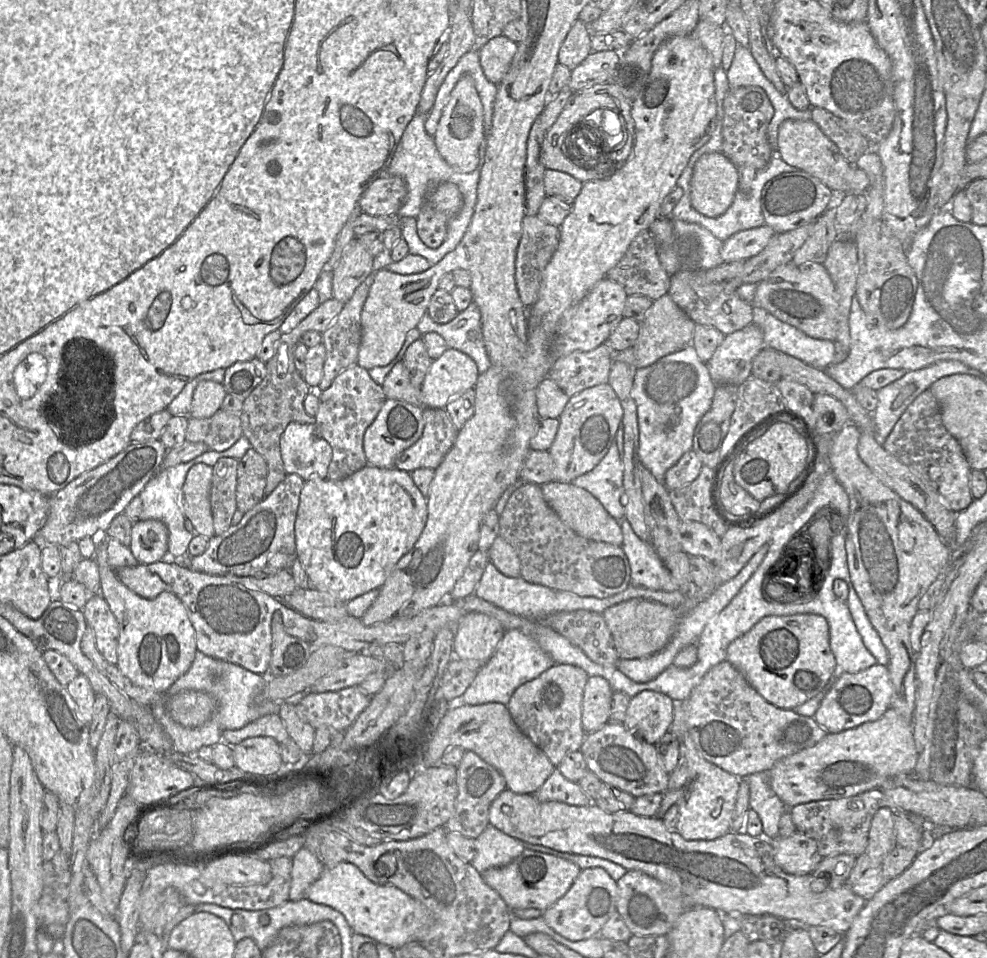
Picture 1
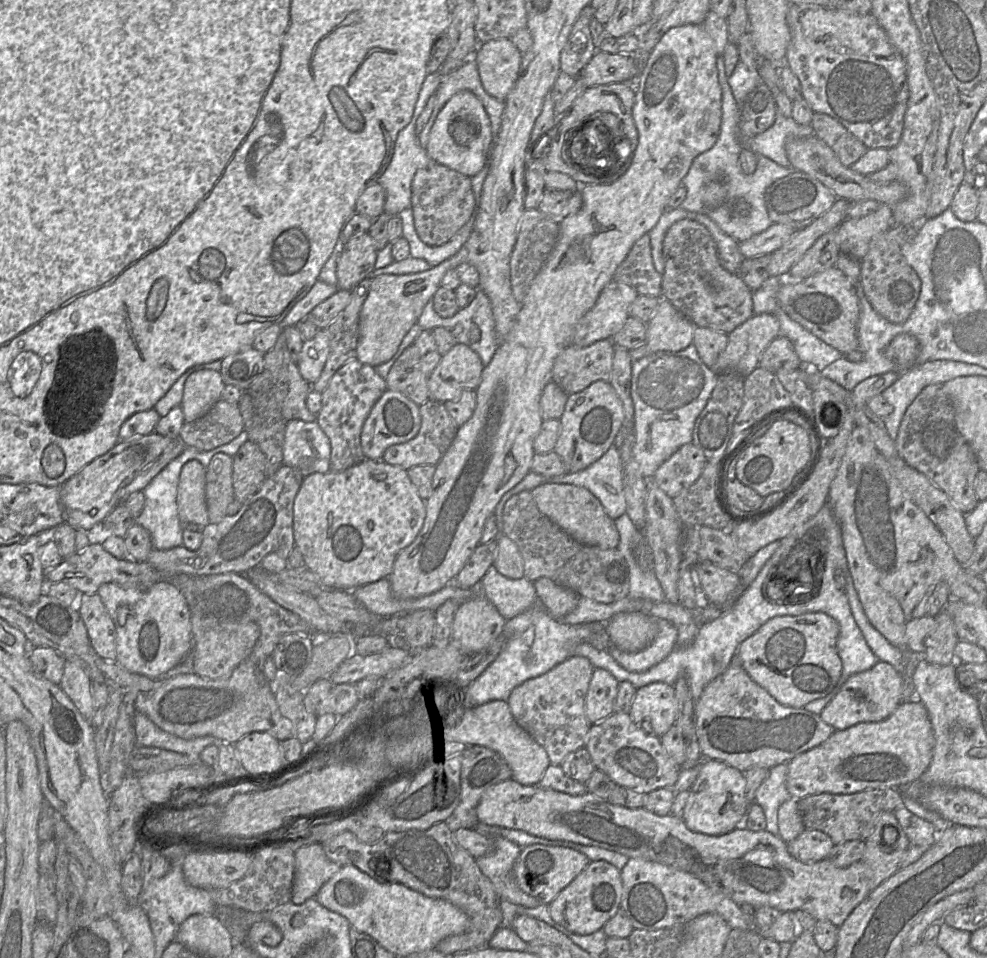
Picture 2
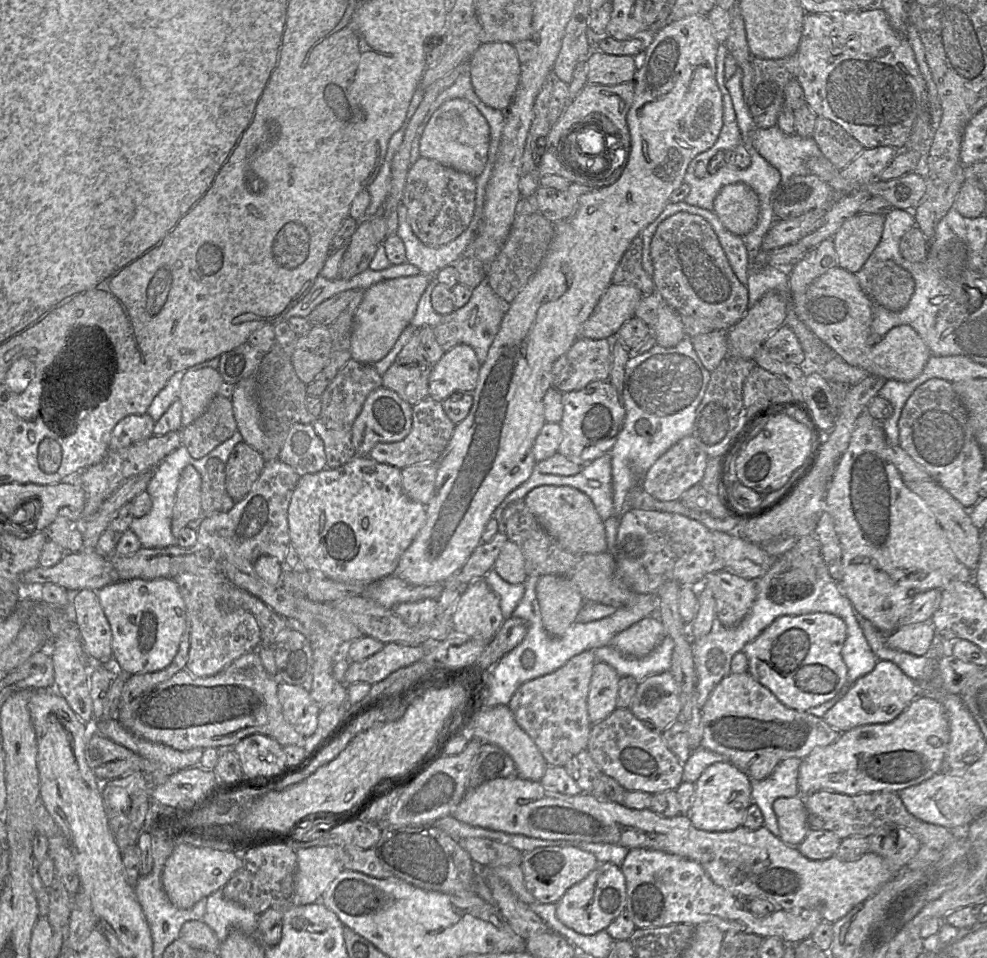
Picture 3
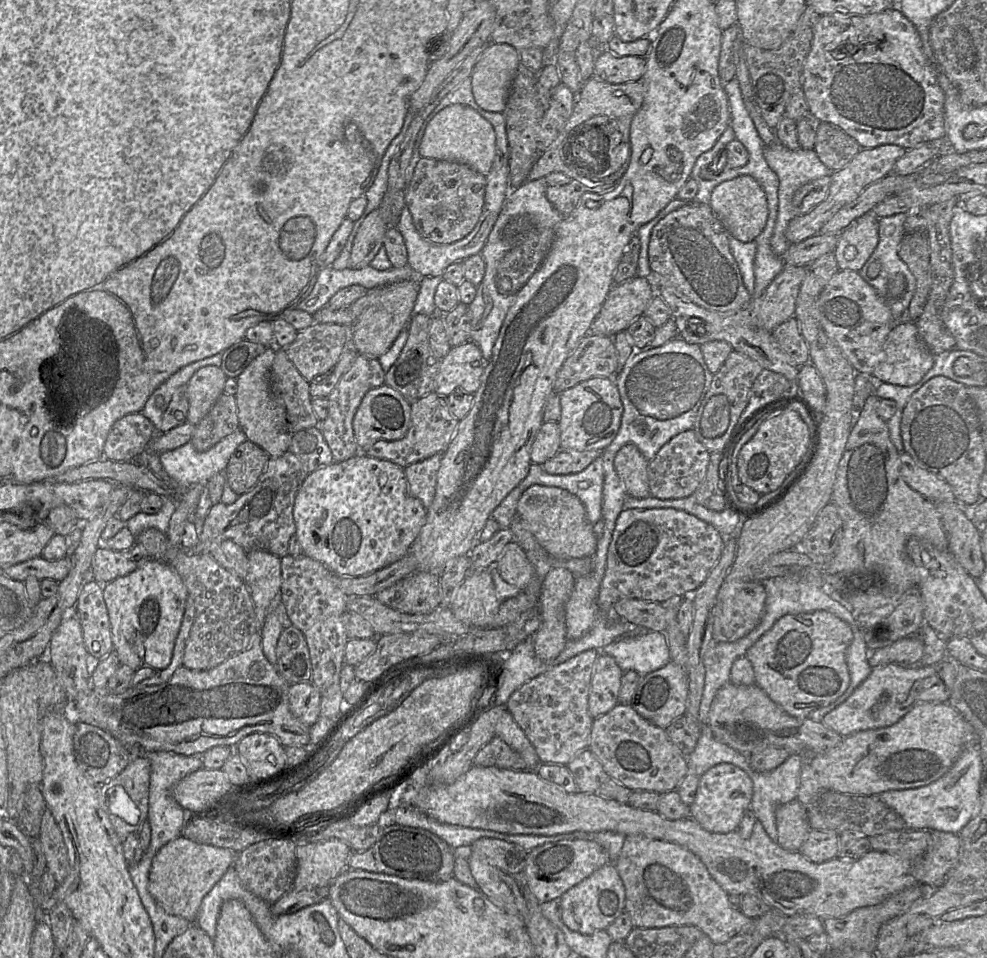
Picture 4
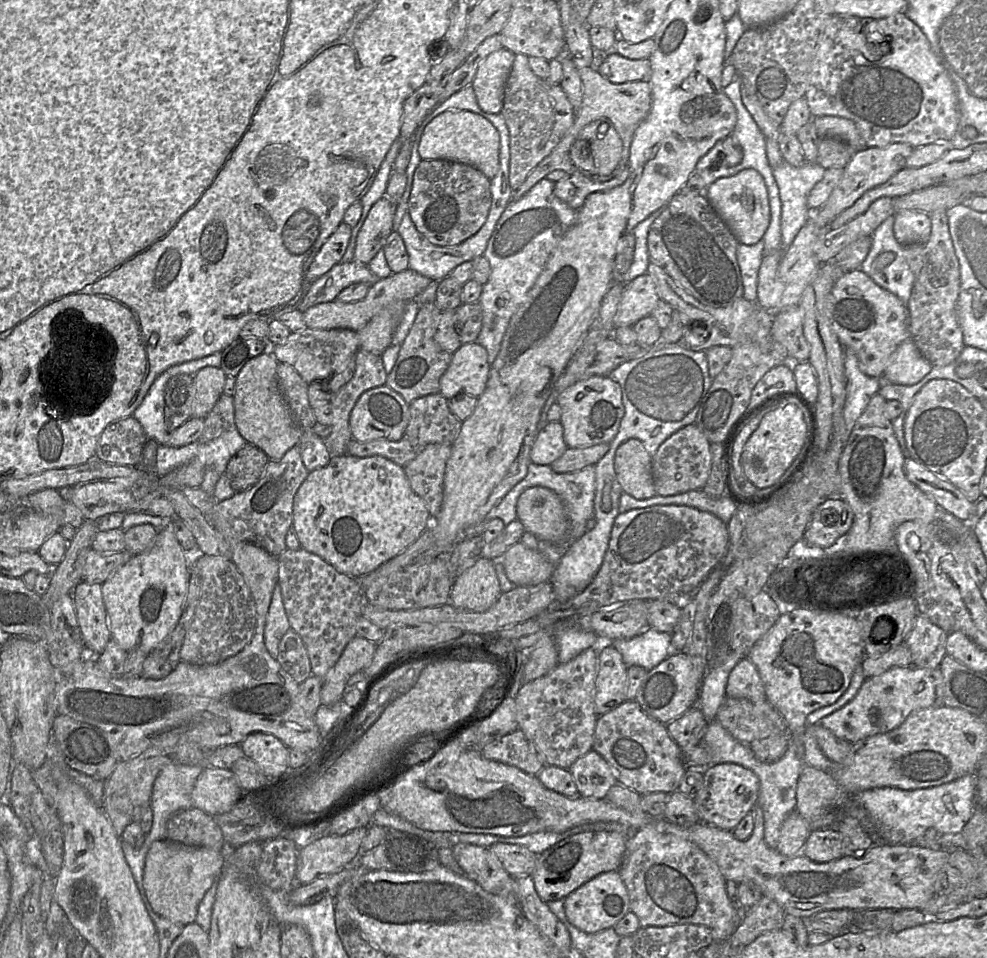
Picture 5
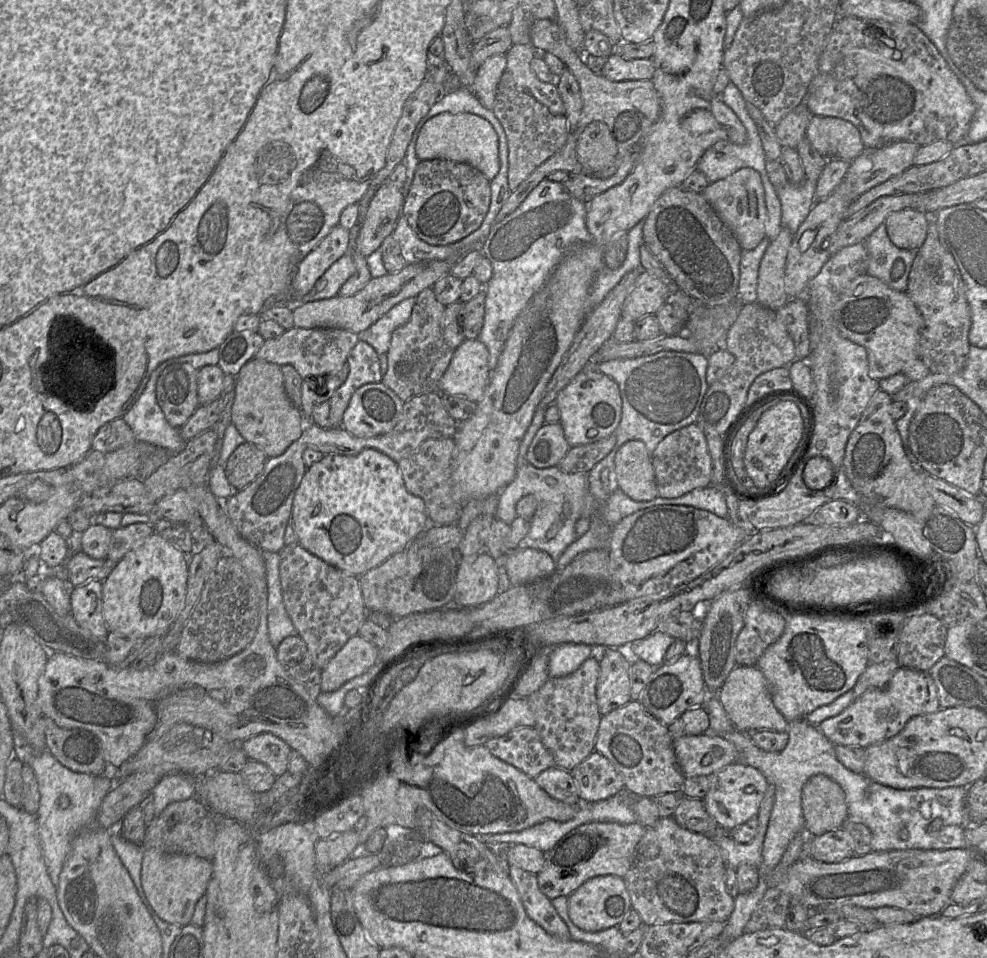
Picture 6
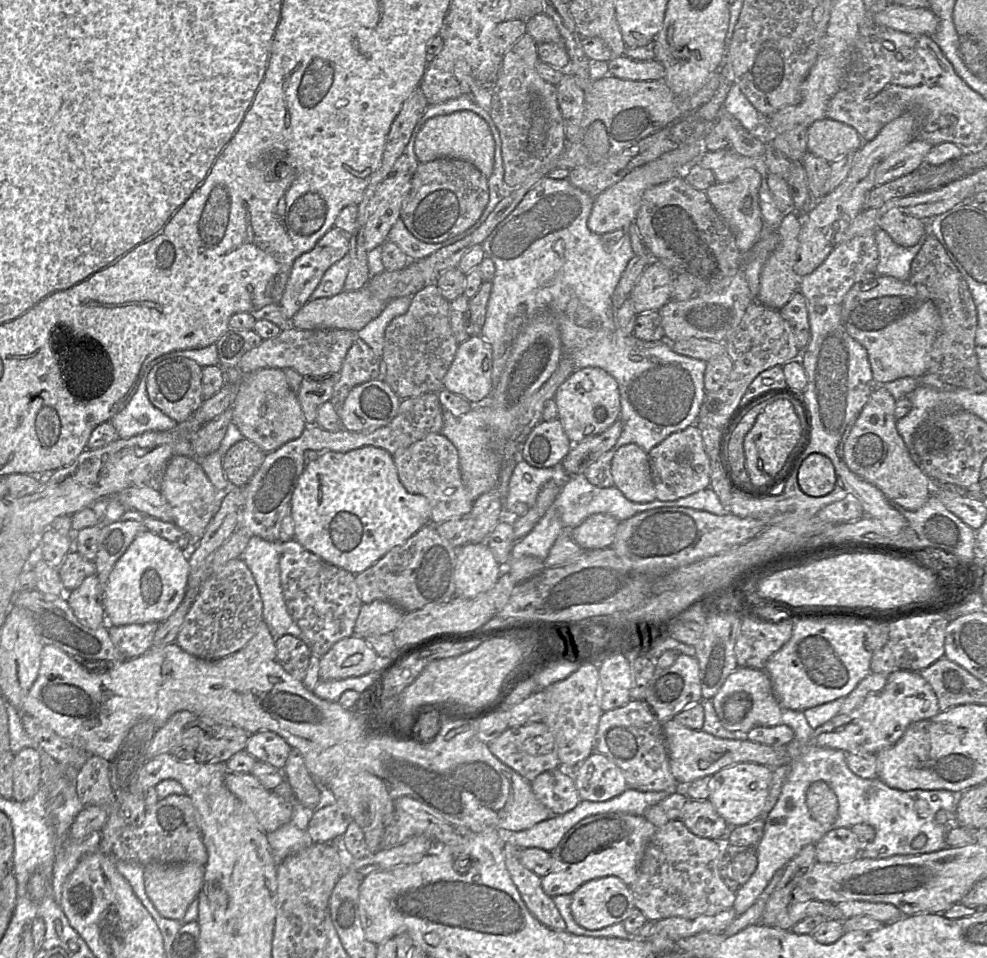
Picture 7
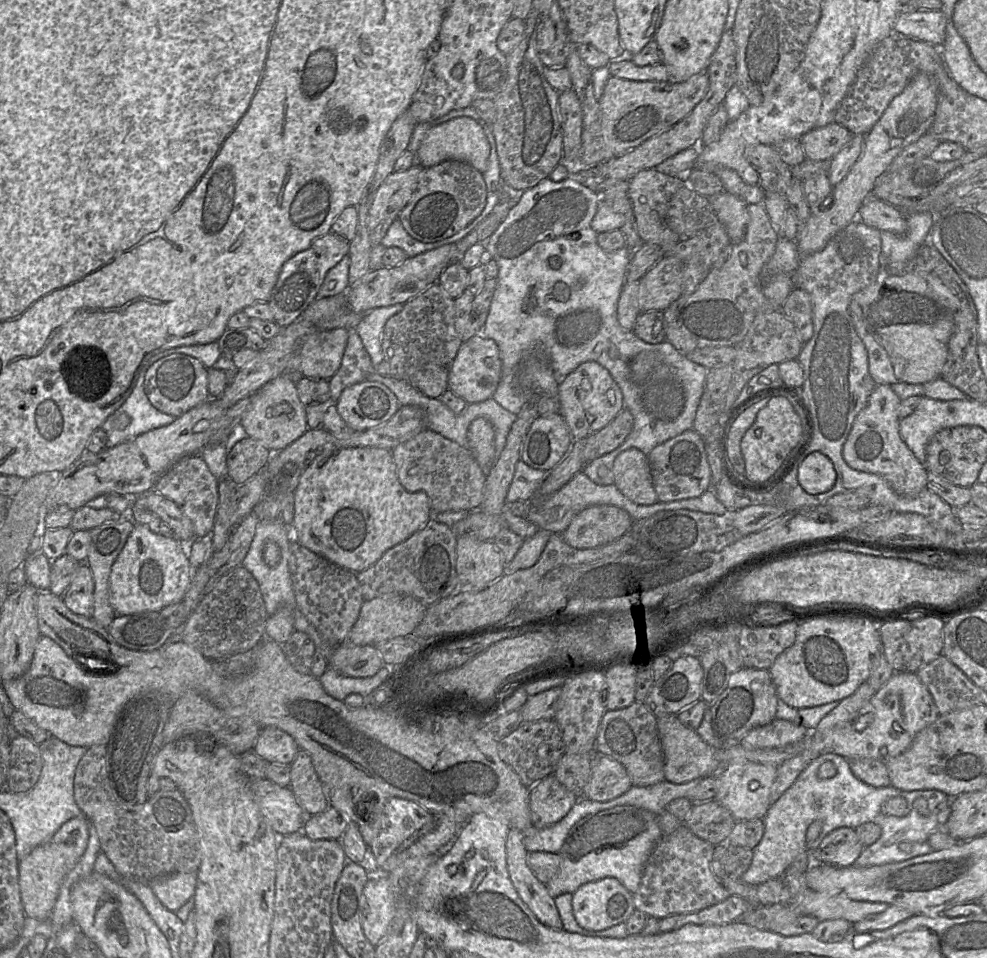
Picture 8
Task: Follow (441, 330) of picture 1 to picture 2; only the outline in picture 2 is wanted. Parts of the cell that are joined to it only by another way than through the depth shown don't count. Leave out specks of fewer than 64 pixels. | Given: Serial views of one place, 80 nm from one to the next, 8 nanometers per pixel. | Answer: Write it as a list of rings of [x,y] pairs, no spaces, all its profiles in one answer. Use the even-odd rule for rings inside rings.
[[[480,289],[476,291],[475,298],[468,306],[459,308],[459,310],[449,318],[440,317],[435,312],[432,297],[423,308],[417,324],[423,330],[432,330],[436,327],[448,329],[458,344],[465,344],[478,354],[483,366],[490,363],[498,346],[491,303],[486,294]]]

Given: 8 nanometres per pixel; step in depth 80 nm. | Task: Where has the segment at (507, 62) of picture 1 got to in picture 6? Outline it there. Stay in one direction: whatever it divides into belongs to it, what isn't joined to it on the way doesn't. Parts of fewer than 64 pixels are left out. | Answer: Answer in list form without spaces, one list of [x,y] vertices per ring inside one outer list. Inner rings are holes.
[[[505,54],[489,57],[478,68],[474,84],[471,88],[480,103],[488,110],[493,110],[497,87],[506,68]]]

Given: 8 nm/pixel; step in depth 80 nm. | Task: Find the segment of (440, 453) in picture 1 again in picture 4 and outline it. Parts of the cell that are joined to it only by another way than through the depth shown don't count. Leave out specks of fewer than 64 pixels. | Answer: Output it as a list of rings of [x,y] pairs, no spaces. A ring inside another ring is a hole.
[[[431,393],[414,402],[413,404],[411,404],[410,426],[406,435],[402,439],[377,440],[376,442],[371,444],[367,449],[361,449],[361,453],[373,458],[388,460],[401,466],[402,468],[406,468],[407,466],[413,463],[422,461],[433,455],[444,453],[448,448],[459,423],[459,421],[450,413],[445,398],[446,397],[440,396],[436,393]]]

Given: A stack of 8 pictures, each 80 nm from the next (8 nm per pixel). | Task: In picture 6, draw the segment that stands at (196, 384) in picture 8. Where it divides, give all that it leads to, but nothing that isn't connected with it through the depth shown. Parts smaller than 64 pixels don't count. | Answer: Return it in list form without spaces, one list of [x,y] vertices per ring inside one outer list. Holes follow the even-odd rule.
[[[175,358],[164,362],[164,370],[159,375],[156,384],[156,397],[168,423],[181,428],[200,405],[197,392],[198,369]]]

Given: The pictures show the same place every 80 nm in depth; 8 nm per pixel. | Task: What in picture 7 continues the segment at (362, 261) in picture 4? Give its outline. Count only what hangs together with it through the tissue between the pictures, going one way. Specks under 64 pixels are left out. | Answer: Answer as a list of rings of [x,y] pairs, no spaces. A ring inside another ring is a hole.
[[[410,173],[389,175],[377,187],[367,206],[367,221],[364,228],[364,245],[369,252],[382,246],[393,225],[400,218],[403,203],[412,185]]]

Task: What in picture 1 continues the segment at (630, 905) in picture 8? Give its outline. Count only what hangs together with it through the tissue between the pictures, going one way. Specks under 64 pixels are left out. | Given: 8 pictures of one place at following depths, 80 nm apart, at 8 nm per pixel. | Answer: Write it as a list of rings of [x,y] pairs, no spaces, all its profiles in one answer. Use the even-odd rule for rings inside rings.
[[[591,867],[580,872],[569,890],[542,912],[545,923],[571,941],[598,936],[601,928],[617,910],[618,885],[603,868]]]

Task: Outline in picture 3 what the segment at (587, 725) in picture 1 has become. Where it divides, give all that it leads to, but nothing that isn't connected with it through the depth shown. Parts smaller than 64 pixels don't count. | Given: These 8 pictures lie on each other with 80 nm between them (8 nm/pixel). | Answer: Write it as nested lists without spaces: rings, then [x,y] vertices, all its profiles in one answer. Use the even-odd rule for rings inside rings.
[[[597,661],[589,685],[587,708],[591,723],[607,718],[617,707],[621,676],[605,662]]]

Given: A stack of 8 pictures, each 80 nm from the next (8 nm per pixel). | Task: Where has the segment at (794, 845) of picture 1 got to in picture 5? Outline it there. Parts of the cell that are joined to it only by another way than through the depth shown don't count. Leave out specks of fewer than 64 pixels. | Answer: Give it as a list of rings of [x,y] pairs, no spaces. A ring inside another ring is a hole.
[[[823,828],[810,832],[802,854],[812,861],[825,863],[843,856],[843,841],[837,828]]]

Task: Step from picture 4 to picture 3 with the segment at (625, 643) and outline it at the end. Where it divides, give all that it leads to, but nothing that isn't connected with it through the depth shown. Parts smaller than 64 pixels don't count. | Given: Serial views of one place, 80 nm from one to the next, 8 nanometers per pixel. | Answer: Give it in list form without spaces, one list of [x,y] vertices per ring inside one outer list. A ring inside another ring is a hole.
[[[666,636],[651,653],[644,657],[626,655],[611,645],[593,650],[597,661],[612,666],[621,677],[632,676],[638,682],[652,675],[670,671],[673,651],[674,641],[670,636]]]

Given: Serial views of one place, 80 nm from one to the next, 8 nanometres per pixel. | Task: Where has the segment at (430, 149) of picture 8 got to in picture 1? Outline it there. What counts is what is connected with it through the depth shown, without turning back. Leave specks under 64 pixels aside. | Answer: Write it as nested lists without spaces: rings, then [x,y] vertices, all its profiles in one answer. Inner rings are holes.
[[[465,75],[452,90],[450,99],[442,111],[433,139],[439,154],[448,165],[458,172],[470,173],[479,164],[479,147],[483,138],[483,105],[473,79],[469,75]]]

